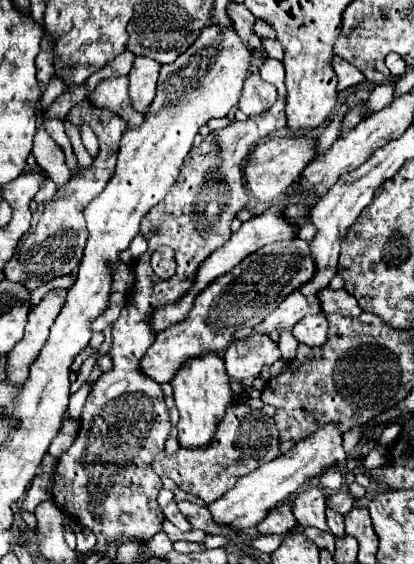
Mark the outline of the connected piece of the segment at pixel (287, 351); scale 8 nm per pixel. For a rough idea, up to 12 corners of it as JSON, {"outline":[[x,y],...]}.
{"outline":[[280,334],[280,348],[284,360],[296,356],[298,344],[288,342],[288,334]]}

